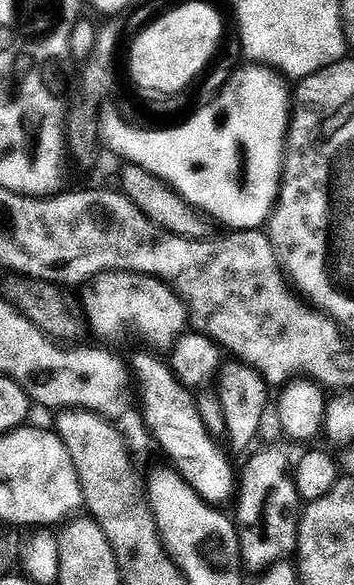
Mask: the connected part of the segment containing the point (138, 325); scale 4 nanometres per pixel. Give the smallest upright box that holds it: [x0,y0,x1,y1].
[83,270,190,347]

